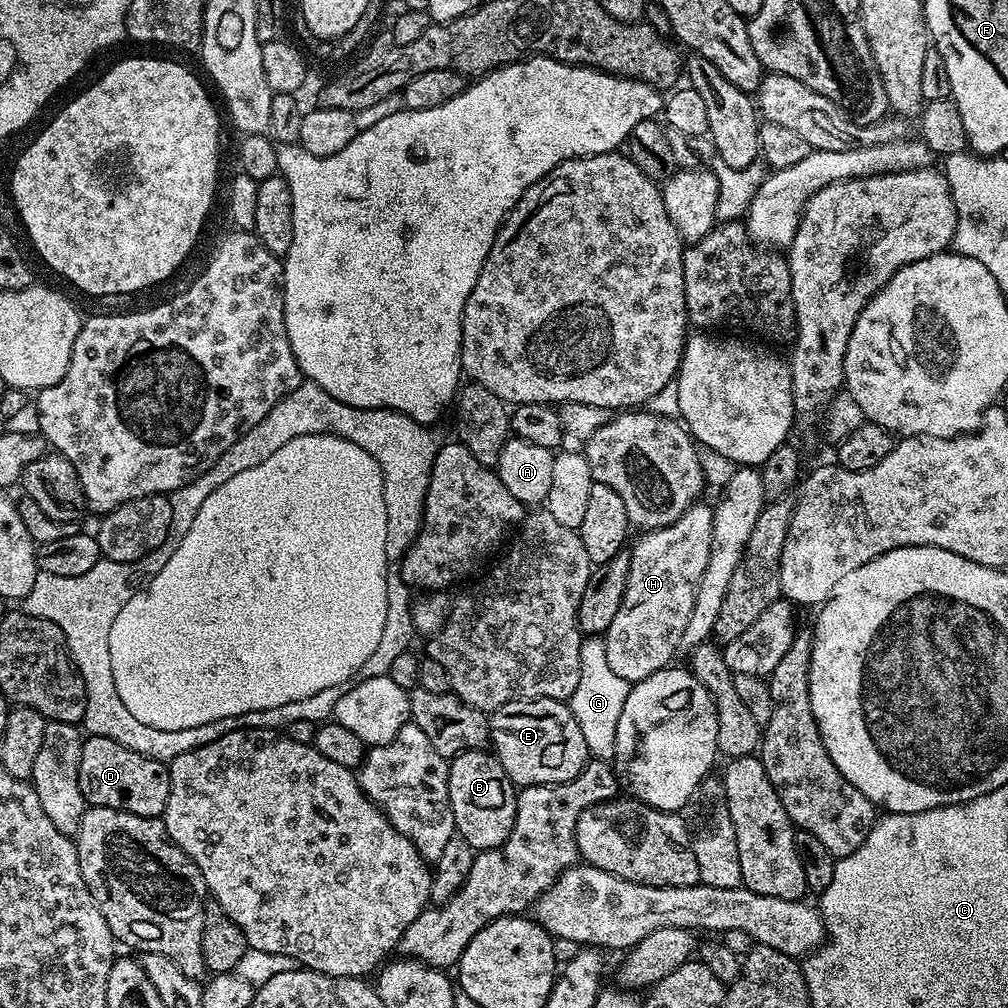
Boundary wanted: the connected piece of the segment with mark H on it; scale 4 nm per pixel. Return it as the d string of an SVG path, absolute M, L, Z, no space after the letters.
M703 502L689 506L677 521L652 531L645 531L641 540L630 548L630 574L626 582L626 592L622 598L622 606L618 606L618 614L614 614L614 622L610 622L608 631L602 639L606 646L606 662L610 662L610 670L618 674L618 678L629 682L637 682L649 678L656 671L662 671L673 663L672 655L680 648L682 630L690 620L690 610L694 610L696 587L706 570L706 562L710 558L712 545L712 513Z

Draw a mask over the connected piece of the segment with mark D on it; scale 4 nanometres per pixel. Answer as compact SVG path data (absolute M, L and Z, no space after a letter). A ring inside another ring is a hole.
M88 736L78 762L78 786L93 808L113 808L139 816L163 817L170 798L170 774L163 760L146 758L110 738Z

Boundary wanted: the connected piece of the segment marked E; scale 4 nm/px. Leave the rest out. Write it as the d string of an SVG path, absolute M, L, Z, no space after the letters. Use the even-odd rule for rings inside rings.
M545 696L537 700L511 700L488 716L488 724L494 755L516 786L564 784L567 780L575 778L590 759L586 738L582 738L582 730L574 718L571 707L565 701L551 700Z

